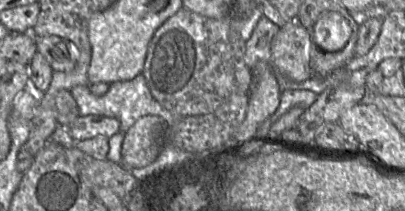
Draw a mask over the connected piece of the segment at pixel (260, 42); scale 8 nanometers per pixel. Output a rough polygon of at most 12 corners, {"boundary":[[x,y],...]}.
{"boundary":[[262,16],[246,41],[245,63],[271,64],[271,43],[280,27]]}

